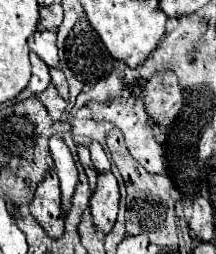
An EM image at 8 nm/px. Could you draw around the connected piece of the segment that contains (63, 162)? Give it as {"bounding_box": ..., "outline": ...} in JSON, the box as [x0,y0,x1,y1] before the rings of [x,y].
{"bounding_box":[50,136,78,216],"outline":[[[52,136],[50,140],[50,152],[54,158],[54,168],[56,174],[60,178],[60,190],[62,190],[62,214],[66,216],[68,210],[72,208],[72,196],[76,192],[76,184],[78,184],[78,170],[74,164],[74,158],[68,150],[68,146],[64,144],[62,138]]]}

